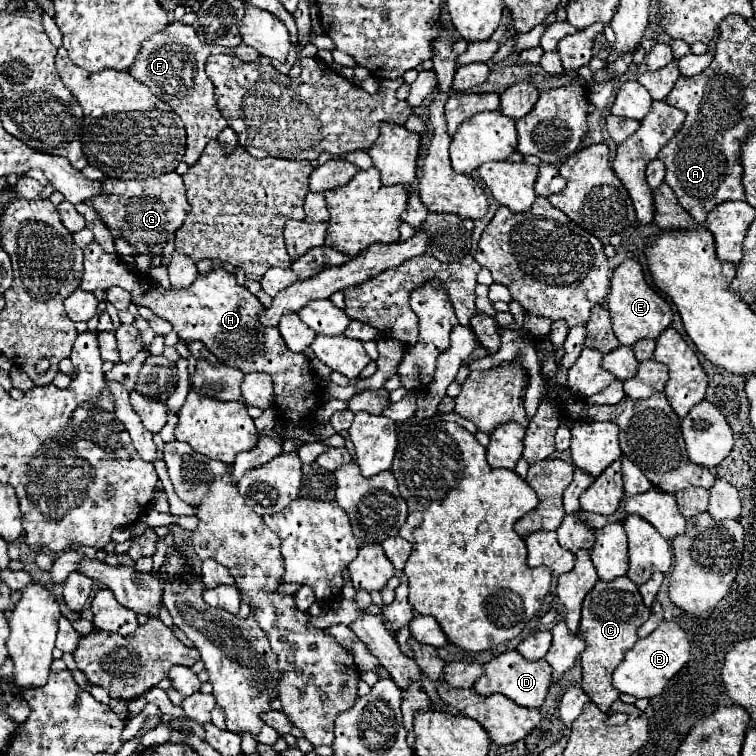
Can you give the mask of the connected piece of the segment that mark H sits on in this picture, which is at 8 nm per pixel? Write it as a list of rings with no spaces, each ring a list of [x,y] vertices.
[[[96,241],[84,247],[84,275],[80,287],[84,291],[94,293],[96,289],[110,289],[112,285],[120,285],[122,289],[132,293],[132,301],[136,305],[150,307],[158,317],[172,323],[173,330],[184,343],[202,341],[222,363],[240,369],[242,373],[264,371],[274,379],[276,393],[276,411],[280,421],[296,423],[300,427],[312,427],[318,411],[320,385],[310,367],[306,355],[292,353],[278,329],[262,327],[258,323],[258,313],[264,309],[260,301],[246,289],[236,285],[234,273],[228,273],[222,265],[212,267],[206,275],[198,275],[194,285],[188,289],[162,289],[154,285],[148,277],[142,277],[130,271],[122,261],[116,259],[116,253],[106,253]]]

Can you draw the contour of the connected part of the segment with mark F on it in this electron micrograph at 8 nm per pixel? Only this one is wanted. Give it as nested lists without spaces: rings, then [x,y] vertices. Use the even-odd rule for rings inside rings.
[[[174,21],[170,23],[164,31],[148,37],[142,45],[140,45],[140,51],[136,55],[136,61],[132,63],[132,67],[128,69],[128,73],[142,81],[144,85],[150,87],[150,91],[154,95],[160,95],[160,97],[166,97],[166,91],[168,91],[168,97],[172,95],[174,97],[174,91],[178,91],[178,97],[182,95],[194,95],[194,103],[188,103],[188,101],[182,101],[182,103],[174,103],[174,109],[176,113],[180,115],[180,119],[184,121],[184,129],[186,129],[186,135],[188,135],[188,143],[186,143],[186,155],[184,155],[184,161],[188,165],[194,165],[198,159],[200,159],[200,153],[204,151],[206,143],[216,139],[220,135],[220,131],[226,127],[226,119],[220,115],[218,107],[216,107],[216,99],[214,99],[214,85],[212,81],[208,79],[206,71],[204,71],[204,65],[206,65],[206,59],[212,55],[212,53],[224,53],[224,55],[234,55],[242,61],[256,61],[256,57],[260,57],[256,53],[256,49],[240,43],[238,47],[234,49],[228,49],[228,47],[216,47],[216,45],[206,45],[202,43],[194,29],[182,21]]]

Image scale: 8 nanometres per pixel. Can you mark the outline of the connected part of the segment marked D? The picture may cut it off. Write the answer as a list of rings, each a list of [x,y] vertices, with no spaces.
[[[506,651],[498,657],[494,657],[492,661],[484,663],[484,675],[476,679],[472,689],[480,697],[488,697],[492,693],[502,693],[504,697],[508,697],[516,705],[540,707],[544,703],[548,687],[550,687],[550,673],[552,673],[552,667],[548,667],[548,663],[544,659],[528,661],[518,651]]]

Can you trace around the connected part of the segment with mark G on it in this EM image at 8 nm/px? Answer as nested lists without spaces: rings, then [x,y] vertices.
[[[162,175],[158,179],[110,179],[102,185],[104,195],[96,195],[86,205],[96,209],[100,219],[112,233],[122,233],[138,251],[138,255],[150,251],[150,255],[158,255],[164,247],[166,239],[176,233],[176,229],[184,223],[184,217],[190,213],[190,203],[186,199],[184,181],[180,175]]]

